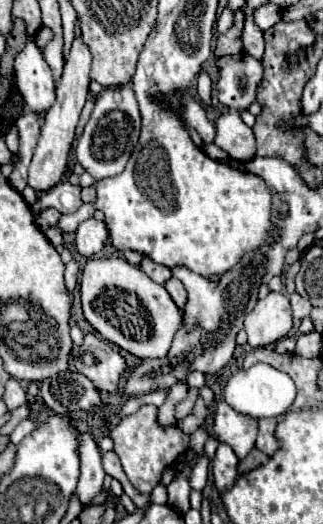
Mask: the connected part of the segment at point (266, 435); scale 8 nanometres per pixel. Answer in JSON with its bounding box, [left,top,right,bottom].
[257,416,281,456]

